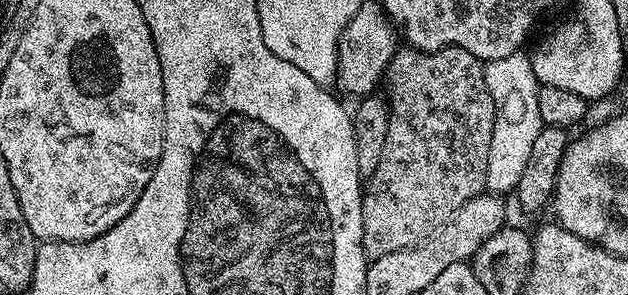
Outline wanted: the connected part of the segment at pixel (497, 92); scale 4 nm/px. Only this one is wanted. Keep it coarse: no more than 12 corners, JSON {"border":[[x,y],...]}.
{"border":[[484,62],[497,108],[485,187],[512,194],[542,129],[533,62]]}

